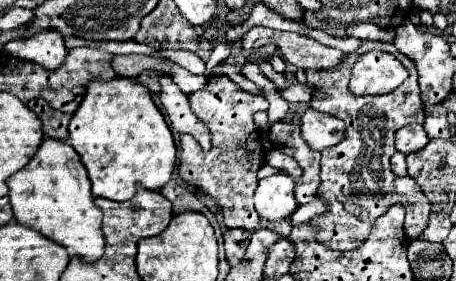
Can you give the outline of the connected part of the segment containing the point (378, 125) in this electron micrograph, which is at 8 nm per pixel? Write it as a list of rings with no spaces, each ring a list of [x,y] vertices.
[[[364,41],[364,45],[348,55],[340,67],[332,71],[320,71],[310,77],[310,87],[314,89],[314,97],[310,105],[320,113],[330,113],[348,123],[346,137],[336,147],[328,147],[322,151],[322,183],[318,189],[318,197],[326,203],[326,213],[312,217],[308,223],[318,229],[316,241],[328,245],[334,251],[352,251],[358,249],[370,235],[374,221],[384,215],[392,205],[400,203],[406,209],[404,231],[410,239],[418,239],[428,225],[428,215],[432,205],[420,185],[410,177],[396,177],[390,169],[390,157],[396,153],[394,149],[394,133],[412,123],[424,123],[424,105],[420,101],[420,87],[416,79],[416,67],[408,57],[398,53],[398,61],[410,71],[410,77],[390,95],[376,97],[352,97],[348,93],[348,79],[352,65],[360,55],[372,49],[384,49],[388,53],[398,51],[392,43]]]

